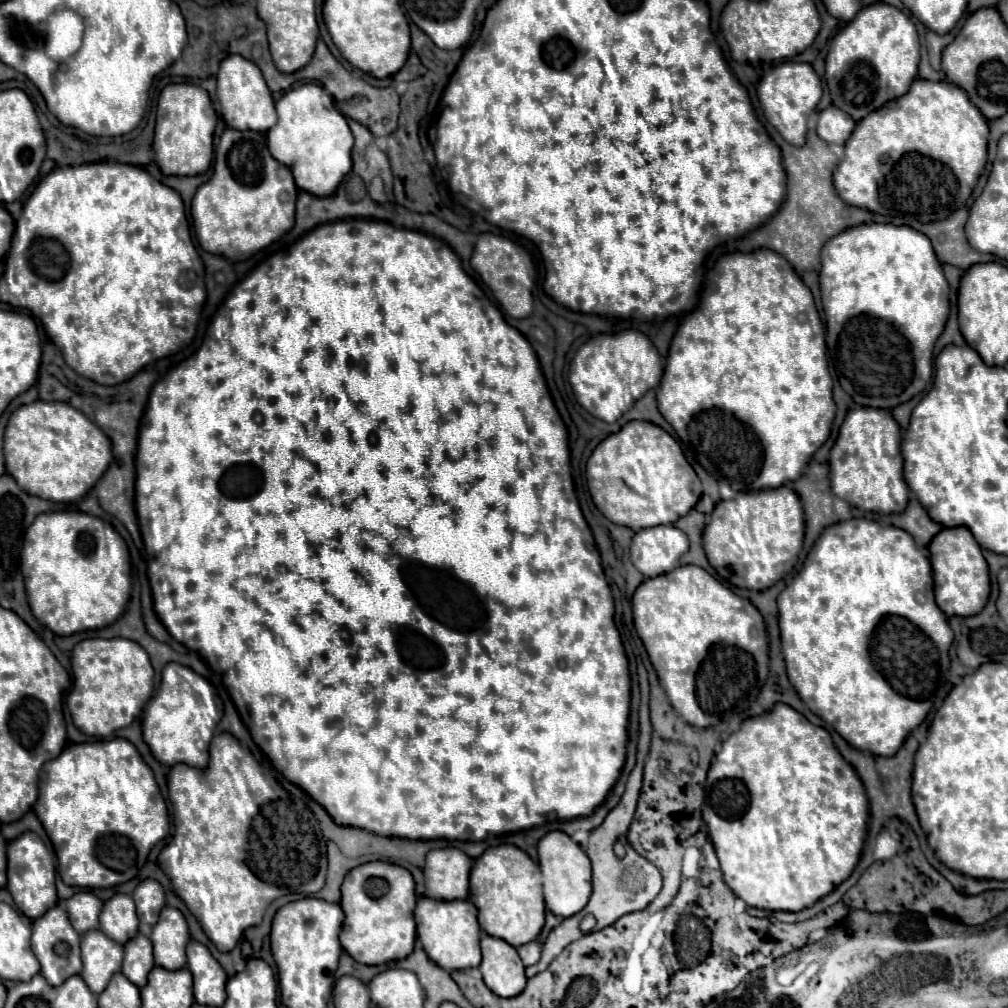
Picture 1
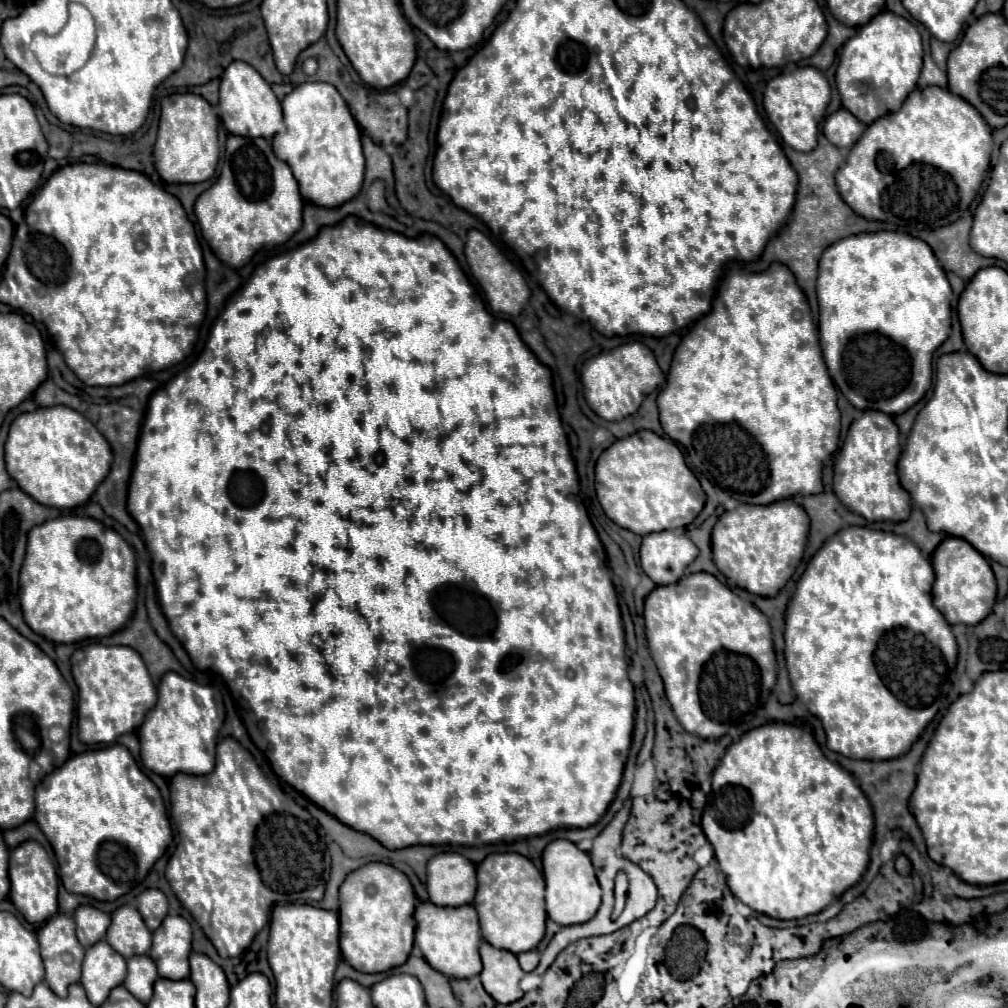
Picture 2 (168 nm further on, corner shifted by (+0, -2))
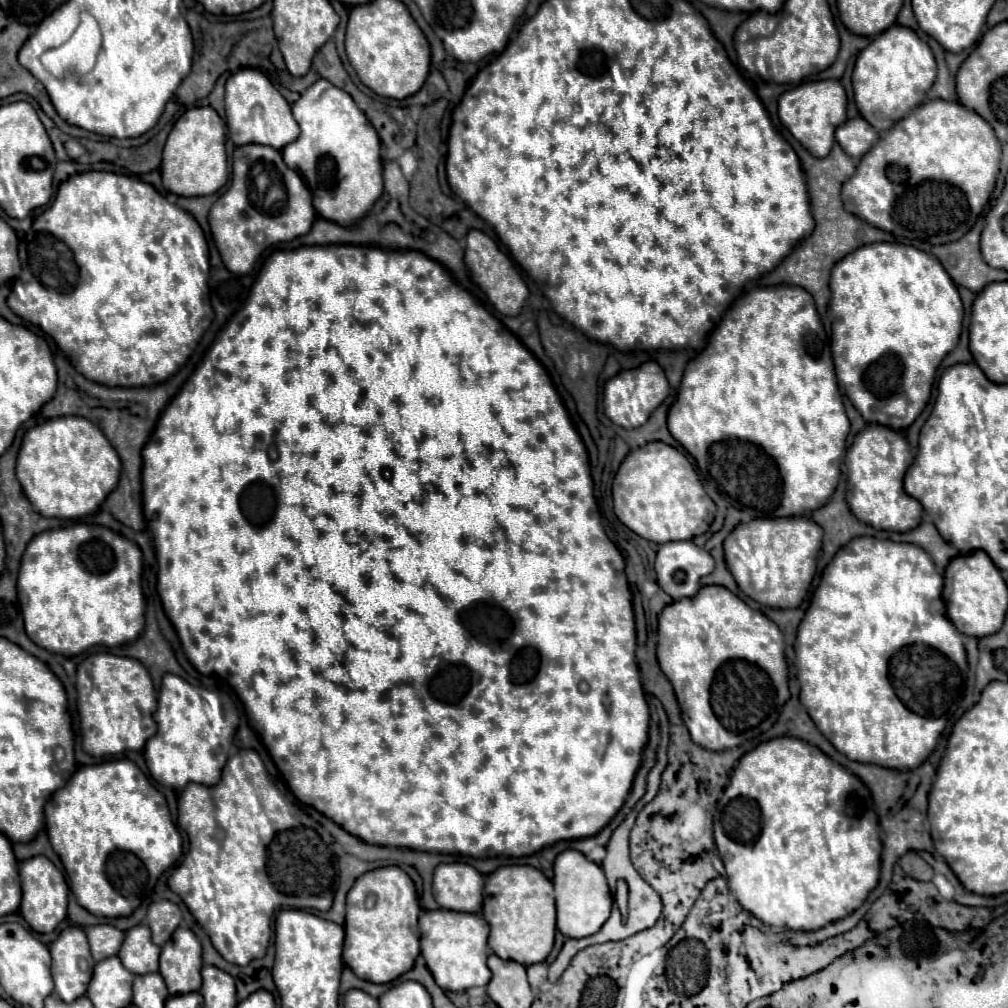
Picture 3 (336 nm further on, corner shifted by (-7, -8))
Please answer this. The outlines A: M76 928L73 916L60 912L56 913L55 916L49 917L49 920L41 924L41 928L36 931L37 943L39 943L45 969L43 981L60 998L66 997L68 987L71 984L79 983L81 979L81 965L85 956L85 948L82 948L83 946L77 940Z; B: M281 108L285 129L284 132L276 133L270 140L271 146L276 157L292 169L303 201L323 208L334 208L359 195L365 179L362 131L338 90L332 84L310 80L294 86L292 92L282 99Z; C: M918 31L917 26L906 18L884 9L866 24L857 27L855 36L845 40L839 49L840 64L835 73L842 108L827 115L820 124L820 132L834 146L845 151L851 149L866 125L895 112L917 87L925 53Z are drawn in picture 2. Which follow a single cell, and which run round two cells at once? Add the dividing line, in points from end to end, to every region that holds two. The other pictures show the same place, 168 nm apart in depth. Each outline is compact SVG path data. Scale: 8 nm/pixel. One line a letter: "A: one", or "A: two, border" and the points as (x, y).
A: one
B: one
C: two, border (842, 107), (847, 109), (865, 125)

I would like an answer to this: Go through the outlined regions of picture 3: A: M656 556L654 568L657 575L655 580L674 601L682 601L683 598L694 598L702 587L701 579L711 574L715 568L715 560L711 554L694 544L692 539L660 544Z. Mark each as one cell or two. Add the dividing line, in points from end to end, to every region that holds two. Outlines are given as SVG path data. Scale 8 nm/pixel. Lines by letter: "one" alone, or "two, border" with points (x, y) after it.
A: one

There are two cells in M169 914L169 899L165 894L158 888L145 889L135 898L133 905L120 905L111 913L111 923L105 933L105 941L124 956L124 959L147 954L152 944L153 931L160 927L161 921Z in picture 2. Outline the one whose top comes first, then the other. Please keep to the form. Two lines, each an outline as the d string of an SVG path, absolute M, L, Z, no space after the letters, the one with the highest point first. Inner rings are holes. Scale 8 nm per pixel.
M148 888L134 900L135 908L144 919L144 923L150 931L160 927L164 917L169 915L169 899L158 888Z
M120 905L111 913L111 923L105 933L105 941L124 959L147 954L152 944L150 931L135 905Z

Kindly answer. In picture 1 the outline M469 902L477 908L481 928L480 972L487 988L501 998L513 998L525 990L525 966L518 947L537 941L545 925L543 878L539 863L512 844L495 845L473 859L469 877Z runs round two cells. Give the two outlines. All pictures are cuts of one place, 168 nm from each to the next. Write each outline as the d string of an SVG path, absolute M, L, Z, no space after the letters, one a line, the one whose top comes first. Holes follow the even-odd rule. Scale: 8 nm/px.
M512 844L495 845L485 850L478 858L473 859L473 867L469 877L469 902L477 908L477 920L481 931L494 938L501 938L514 948L537 941L542 927L545 925L545 901L543 896L543 878L539 863L534 862L524 850Z
M481 933L480 972L487 988L501 998L513 998L525 990L525 966L517 948L501 938Z

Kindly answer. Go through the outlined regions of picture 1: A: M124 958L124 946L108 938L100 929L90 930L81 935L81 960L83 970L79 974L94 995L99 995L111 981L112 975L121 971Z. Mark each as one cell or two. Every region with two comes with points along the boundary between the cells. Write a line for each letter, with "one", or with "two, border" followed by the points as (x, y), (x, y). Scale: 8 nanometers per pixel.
A: one

